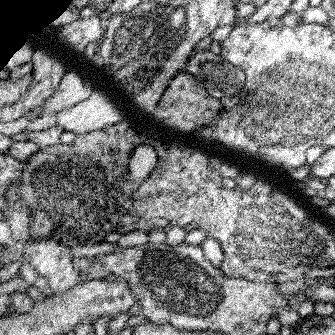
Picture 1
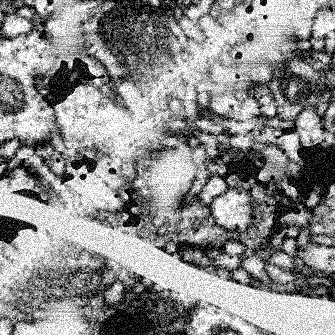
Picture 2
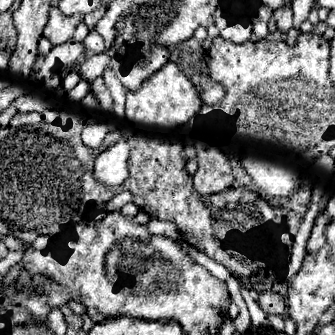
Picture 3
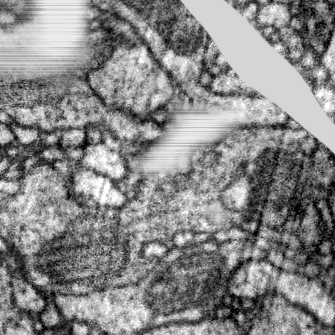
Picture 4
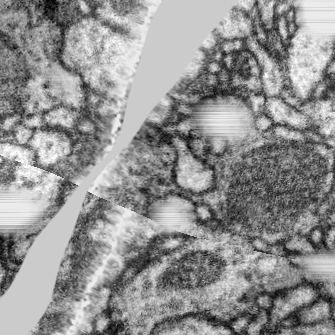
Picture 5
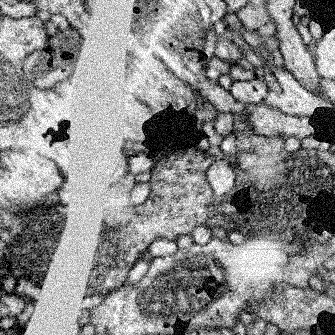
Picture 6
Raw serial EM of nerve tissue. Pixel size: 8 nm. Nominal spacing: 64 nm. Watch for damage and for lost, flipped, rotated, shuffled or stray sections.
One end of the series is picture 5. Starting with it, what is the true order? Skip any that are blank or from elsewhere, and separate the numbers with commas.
5, 3, 6, 1, 4, 2

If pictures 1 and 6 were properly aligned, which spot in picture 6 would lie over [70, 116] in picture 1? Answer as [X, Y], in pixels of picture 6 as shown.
[297, 123]

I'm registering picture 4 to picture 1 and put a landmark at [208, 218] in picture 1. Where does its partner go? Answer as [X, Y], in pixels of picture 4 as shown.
[151, 226]

